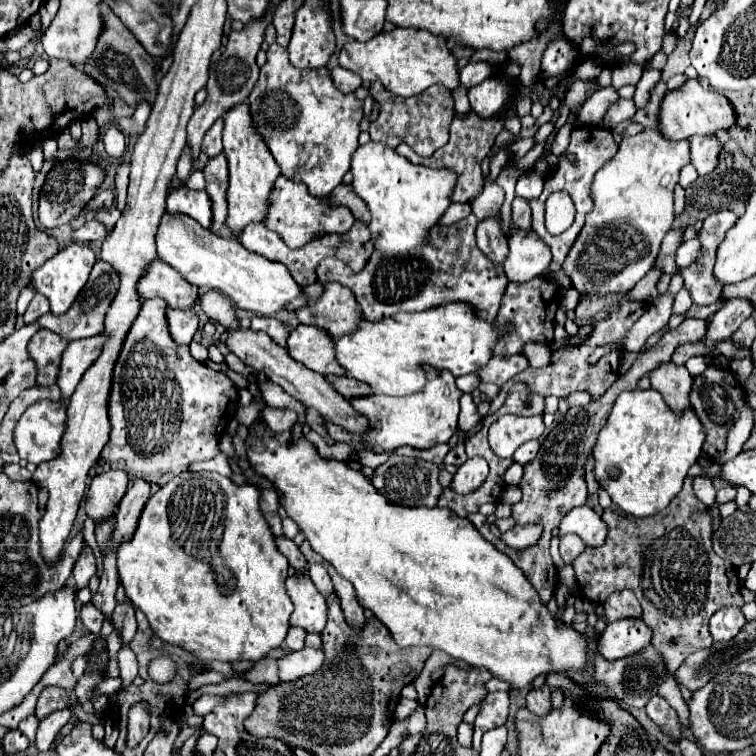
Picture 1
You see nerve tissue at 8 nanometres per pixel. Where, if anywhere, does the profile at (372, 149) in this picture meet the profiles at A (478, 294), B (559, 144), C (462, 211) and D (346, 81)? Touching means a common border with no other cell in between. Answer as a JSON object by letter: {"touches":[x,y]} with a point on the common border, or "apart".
{"A":{"touches":[409,250]},"B":"apart","C":{"touches":[443,213]},"D":"apart"}

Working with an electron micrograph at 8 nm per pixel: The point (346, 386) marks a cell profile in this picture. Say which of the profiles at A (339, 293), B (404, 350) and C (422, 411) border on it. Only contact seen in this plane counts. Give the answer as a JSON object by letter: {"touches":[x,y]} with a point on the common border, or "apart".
{"A":"apart","B":{"touches":[361,381]},"C":{"touches":[361,396]}}

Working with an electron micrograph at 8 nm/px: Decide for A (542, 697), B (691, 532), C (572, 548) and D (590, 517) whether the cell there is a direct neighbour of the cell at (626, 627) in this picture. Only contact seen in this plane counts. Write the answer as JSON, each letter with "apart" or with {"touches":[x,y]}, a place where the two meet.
{"A":"apart","B":{"touches":[648,628]},"C":"apart","D":"apart"}

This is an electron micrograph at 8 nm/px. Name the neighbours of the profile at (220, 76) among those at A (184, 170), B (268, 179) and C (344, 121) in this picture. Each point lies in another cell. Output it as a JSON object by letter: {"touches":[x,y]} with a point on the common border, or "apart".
{"A":{"touches":[190,154]},"B":{"touches":[235,105]},"C":{"touches":[254,85]}}

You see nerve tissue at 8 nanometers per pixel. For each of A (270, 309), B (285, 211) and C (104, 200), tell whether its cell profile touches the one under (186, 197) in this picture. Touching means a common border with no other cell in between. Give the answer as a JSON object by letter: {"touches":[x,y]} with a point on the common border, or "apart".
{"A":{"touches":[189,217]},"B":"apart","C":"apart"}

